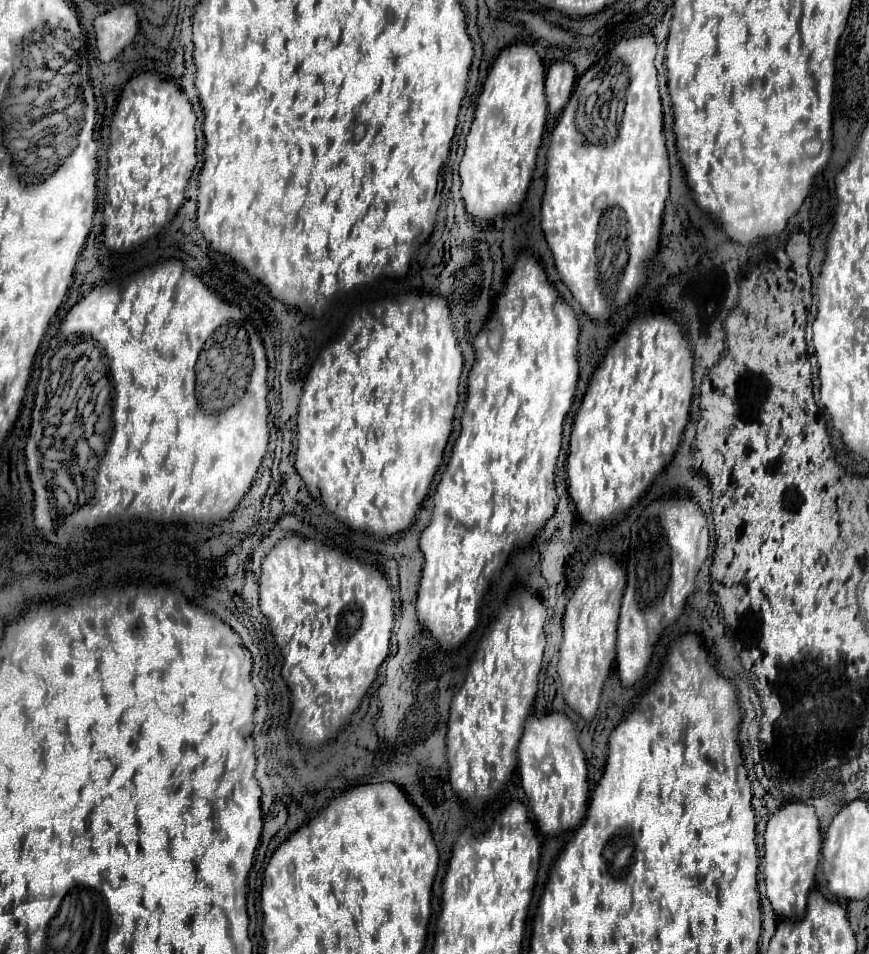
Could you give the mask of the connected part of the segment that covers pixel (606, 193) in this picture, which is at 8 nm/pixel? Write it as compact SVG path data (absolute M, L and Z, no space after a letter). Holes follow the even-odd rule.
M643 35L643 37L633 37L633 39L623 39L617 43L615 47L617 55L621 57L621 61L625 61L627 65L627 77L629 77L629 93L627 93L627 103L625 103L625 113L623 113L623 123L621 123L621 129L619 129L619 135L617 139L611 143L611 145L587 145L587 139L575 129L575 109L577 109L577 97L573 97L567 107L563 109L561 117L557 119L555 123L555 129L551 133L551 143L549 143L549 149L547 149L547 173L545 173L545 193L543 193L543 203L541 203L541 227L543 227L543 233L545 233L545 239L547 239L547 245L553 253L553 259L555 259L555 265L557 265L557 271L563 279L563 283L569 287L571 295L575 297L575 301L581 305L583 313L587 313L591 319L601 319L605 321L615 309L623 307L633 295L635 291L643 285L643 279L645 279L645 273L643 273L643 263L653 257L653 253L657 251L657 245L659 245L659 233L661 233L661 215L663 215L663 207L665 207L665 199L669 195L669 179L671 179L671 167L669 167L669 159L667 159L667 147L665 147L665 137L663 137L663 111L661 111L661 97L659 97L659 81L657 81L657 69L653 65L653 59L655 59L655 39L653 35ZM601 219L611 219L611 241L613 241L613 233L625 233L625 241L621 241L619 237L611 243L611 251L613 251L613 257L611 257L611 281L607 277L601 279L599 275L599 259L597 259L597 241L599 241L599 235L601 235Z

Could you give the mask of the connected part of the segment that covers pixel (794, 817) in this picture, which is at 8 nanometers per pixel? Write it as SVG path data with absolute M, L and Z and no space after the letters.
M787 803L779 811L775 811L765 829L765 855L763 855L763 869L765 869L765 885L767 897L779 917L785 919L803 919L807 895L815 881L815 871L819 863L821 851L821 829L815 815L815 809L805 803Z

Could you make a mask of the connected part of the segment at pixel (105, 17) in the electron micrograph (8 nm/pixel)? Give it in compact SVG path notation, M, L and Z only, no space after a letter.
M121 5L95 17L93 21L97 35L97 49L101 61L117 57L137 33L137 13L133 5Z

